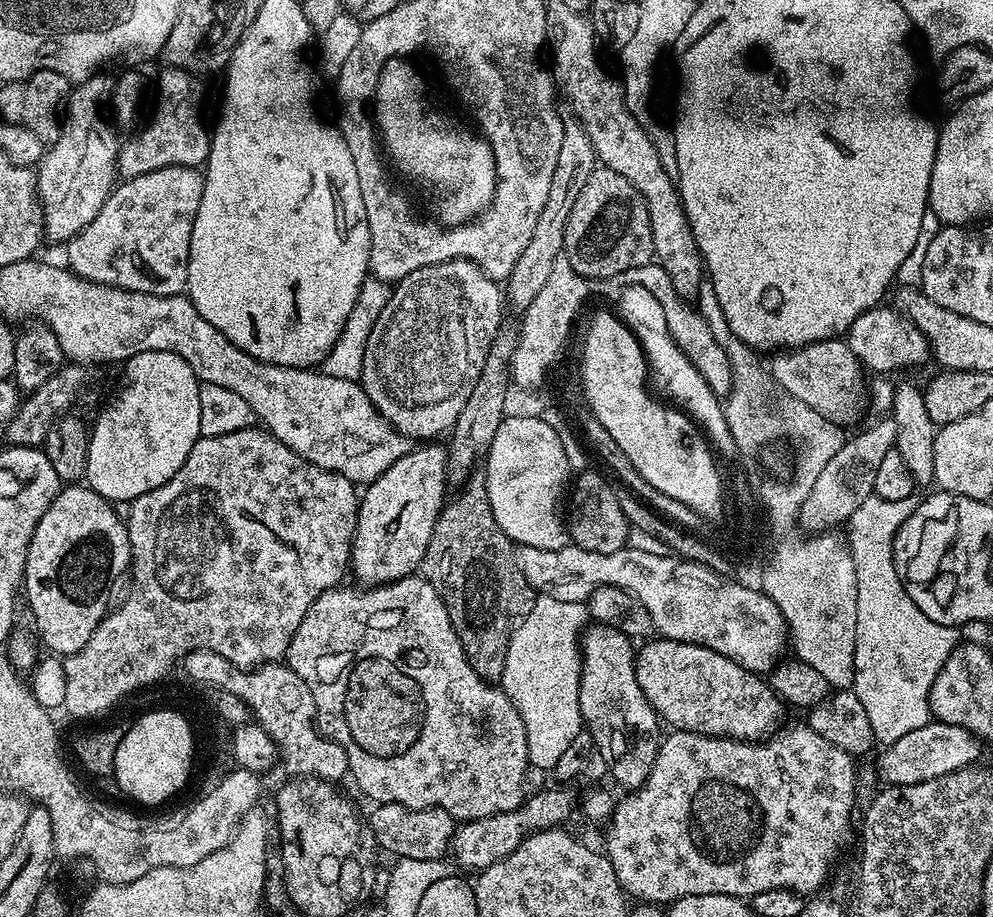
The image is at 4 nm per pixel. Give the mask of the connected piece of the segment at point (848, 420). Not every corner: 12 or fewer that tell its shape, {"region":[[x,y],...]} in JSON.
{"region":[[847,339],[781,351],[775,383],[850,426],[866,372]]}

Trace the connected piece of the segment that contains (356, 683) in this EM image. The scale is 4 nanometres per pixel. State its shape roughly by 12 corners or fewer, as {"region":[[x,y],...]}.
{"region":[[423,575],[337,586],[288,647],[382,804],[514,811],[503,687]]}

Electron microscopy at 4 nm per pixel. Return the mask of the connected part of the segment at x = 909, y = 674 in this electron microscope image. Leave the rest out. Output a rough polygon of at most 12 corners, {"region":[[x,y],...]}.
{"region":[[911,499],[846,521],[850,688],[884,746],[929,723],[957,629],[900,581]]}

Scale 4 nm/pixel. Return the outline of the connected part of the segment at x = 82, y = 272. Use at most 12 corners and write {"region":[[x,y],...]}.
{"region":[[171,164],[117,183],[67,241],[98,284],[188,286],[203,171]]}

